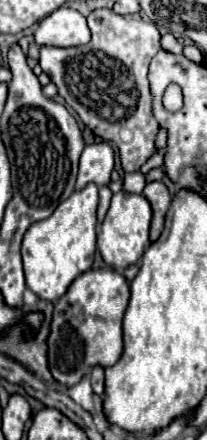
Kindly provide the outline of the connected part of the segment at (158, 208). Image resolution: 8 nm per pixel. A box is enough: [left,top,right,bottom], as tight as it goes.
[142,181,170,243]

